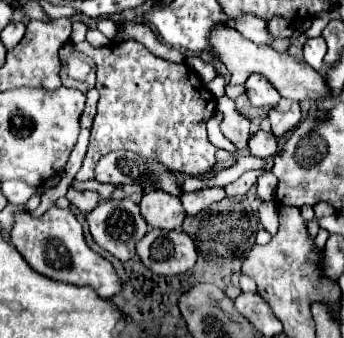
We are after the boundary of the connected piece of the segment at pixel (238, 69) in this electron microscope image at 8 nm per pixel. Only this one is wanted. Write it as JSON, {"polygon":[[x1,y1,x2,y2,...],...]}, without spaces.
{"polygon":[[220,27,220,31,212,31,212,47,216,47,216,57,228,67,230,71,230,85,244,85,250,73,262,73,270,79,270,83,278,89,278,93,294,103,304,99,316,101,328,95,328,85,322,73,314,71,306,61,298,61,288,53,278,53,272,47,260,47,248,39,244,39,238,31,228,31]]}

